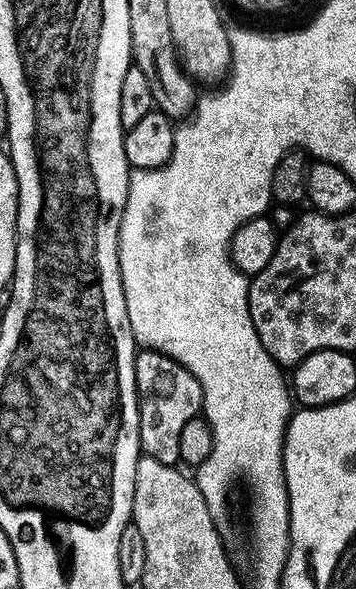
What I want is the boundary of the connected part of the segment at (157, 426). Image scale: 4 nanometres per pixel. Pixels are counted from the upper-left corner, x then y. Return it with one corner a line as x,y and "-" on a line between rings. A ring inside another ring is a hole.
139,350
134,357
134,368
138,390
138,445
141,454
147,459
155,459
173,467
180,460
180,433
184,430
184,425
202,415
202,386
184,365
159,351

